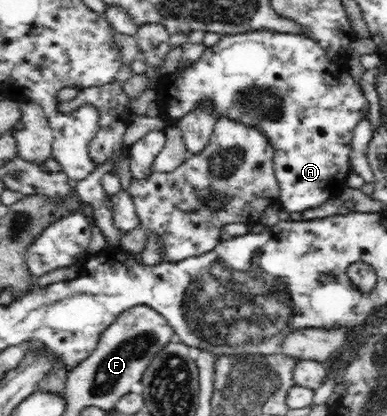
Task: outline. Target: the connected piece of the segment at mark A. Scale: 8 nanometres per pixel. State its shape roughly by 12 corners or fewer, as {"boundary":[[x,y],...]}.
{"boundary":[[299,33],[222,35],[161,84],[275,148],[278,205],[340,196],[369,103]]}

